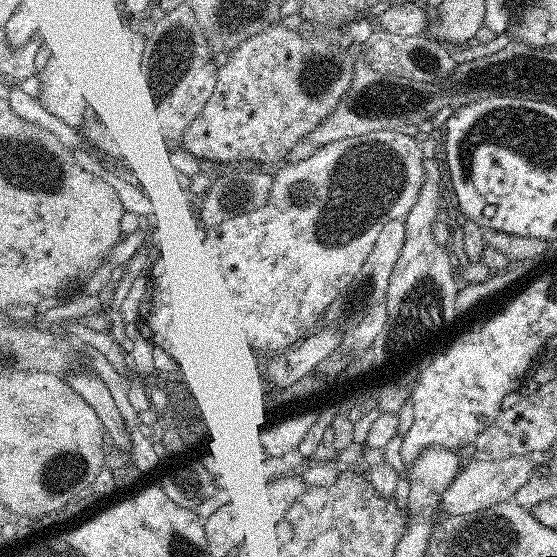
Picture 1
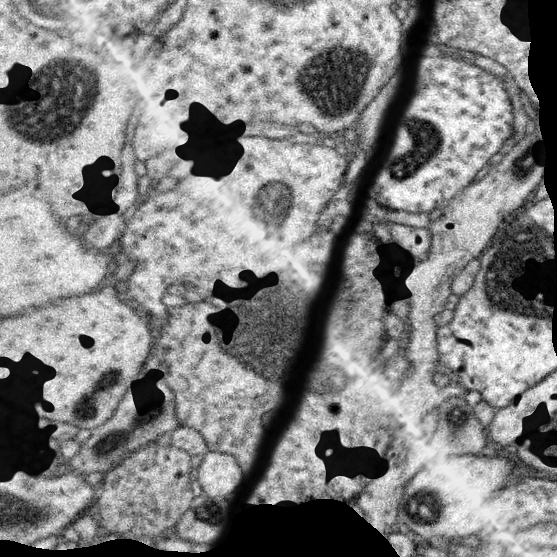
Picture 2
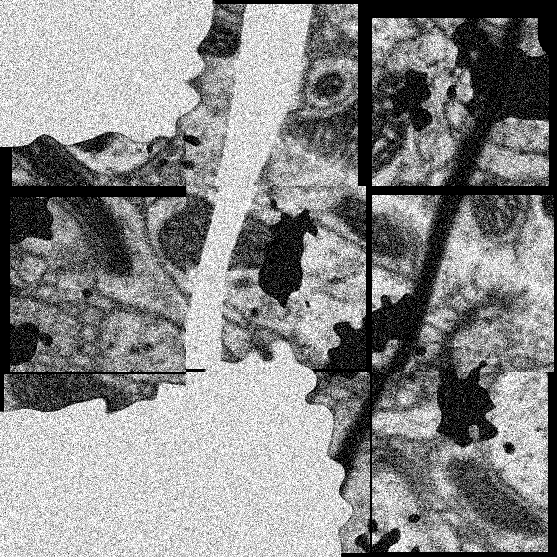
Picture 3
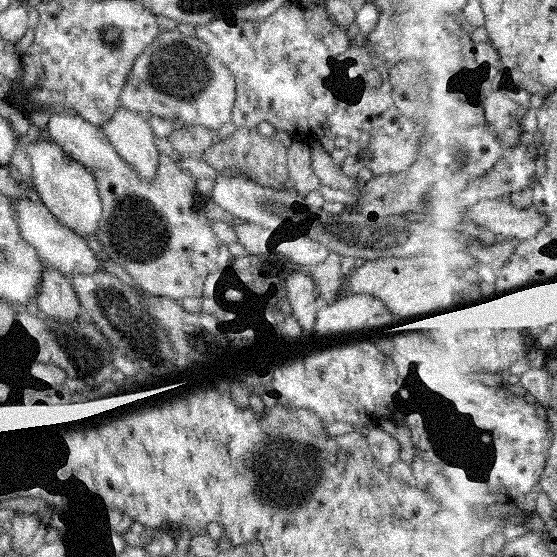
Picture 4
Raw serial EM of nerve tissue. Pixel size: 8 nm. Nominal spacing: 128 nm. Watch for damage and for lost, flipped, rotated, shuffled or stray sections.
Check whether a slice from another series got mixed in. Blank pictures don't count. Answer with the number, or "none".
4

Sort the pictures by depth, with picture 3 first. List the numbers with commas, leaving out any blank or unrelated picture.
3, 1, 2

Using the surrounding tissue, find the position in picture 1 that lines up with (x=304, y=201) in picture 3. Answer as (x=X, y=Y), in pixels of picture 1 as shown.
(x=377, y=269)

